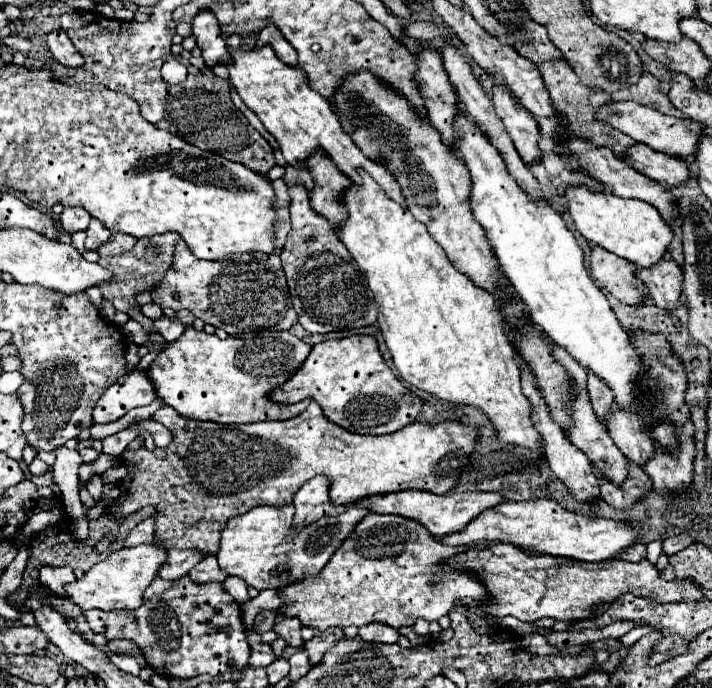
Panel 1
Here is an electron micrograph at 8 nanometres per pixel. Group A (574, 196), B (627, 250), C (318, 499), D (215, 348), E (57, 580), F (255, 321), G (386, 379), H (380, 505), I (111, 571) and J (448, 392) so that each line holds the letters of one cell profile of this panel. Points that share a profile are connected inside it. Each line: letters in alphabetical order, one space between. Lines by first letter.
A B
C
D
E
F
G
H
I
J

